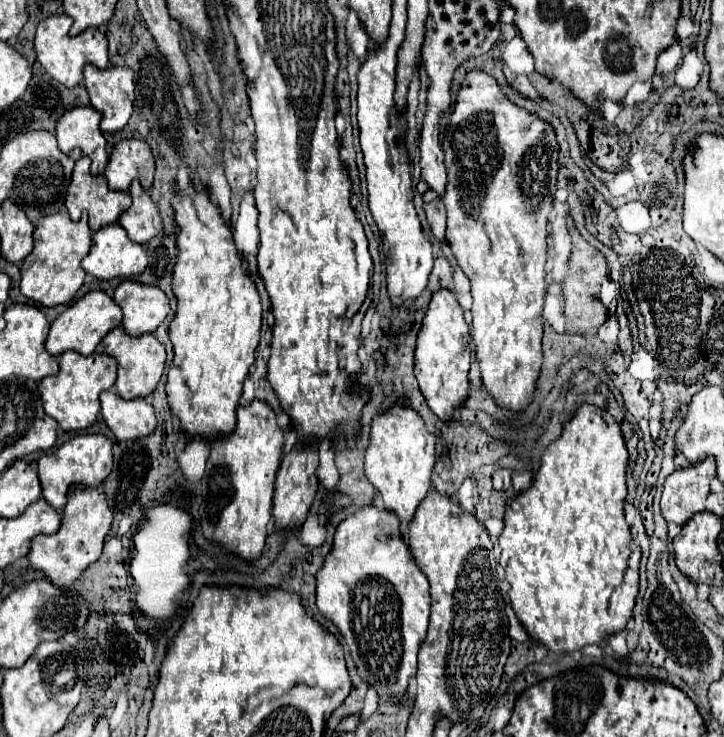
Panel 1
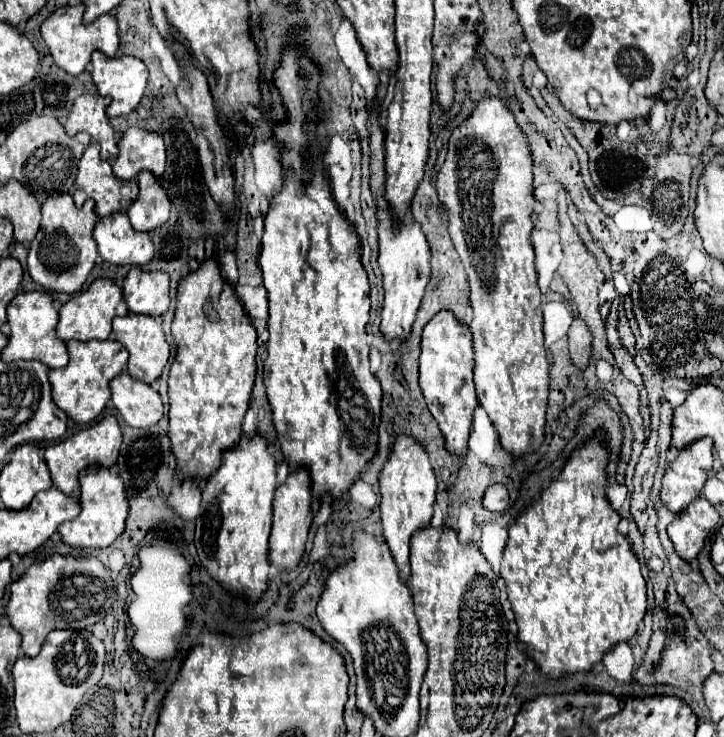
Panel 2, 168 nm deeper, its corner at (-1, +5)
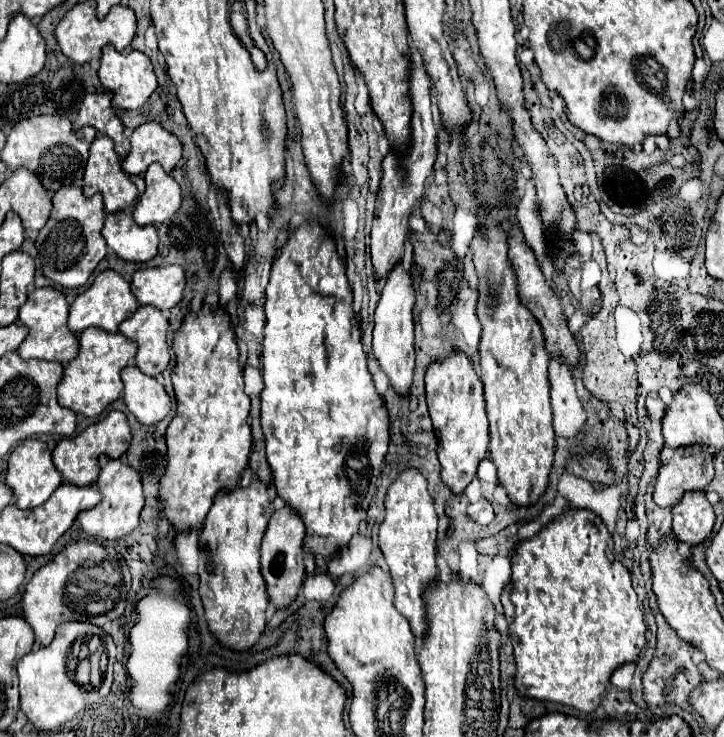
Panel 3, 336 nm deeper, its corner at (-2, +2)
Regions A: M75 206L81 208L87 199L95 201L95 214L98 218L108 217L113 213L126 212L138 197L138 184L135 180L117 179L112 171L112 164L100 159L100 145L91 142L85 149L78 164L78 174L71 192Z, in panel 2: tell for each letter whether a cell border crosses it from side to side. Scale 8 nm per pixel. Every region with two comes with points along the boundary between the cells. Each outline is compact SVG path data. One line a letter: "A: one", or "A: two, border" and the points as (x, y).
A: one

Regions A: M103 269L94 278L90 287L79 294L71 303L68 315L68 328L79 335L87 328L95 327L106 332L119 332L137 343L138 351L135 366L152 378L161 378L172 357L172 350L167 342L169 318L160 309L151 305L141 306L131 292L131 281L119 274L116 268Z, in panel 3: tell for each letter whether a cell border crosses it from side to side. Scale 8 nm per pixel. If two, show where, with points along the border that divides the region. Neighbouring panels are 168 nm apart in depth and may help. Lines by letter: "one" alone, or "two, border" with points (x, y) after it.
A: two, border (139, 305), (119, 324), (119, 330)

